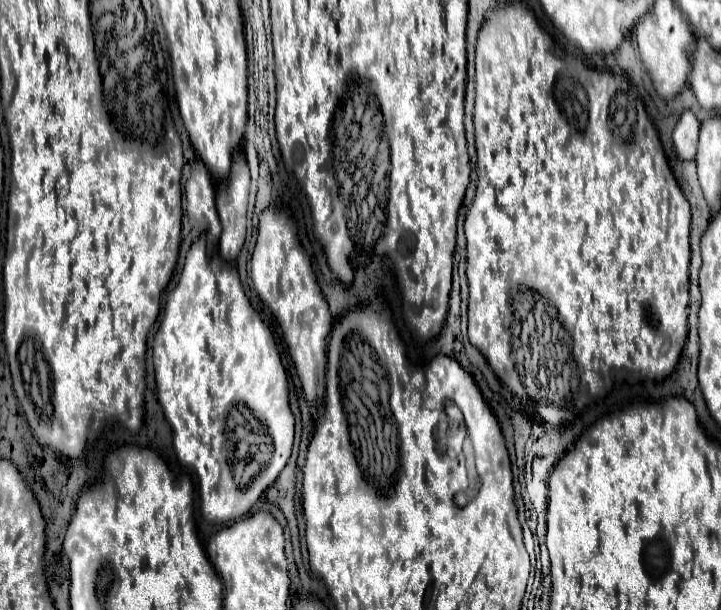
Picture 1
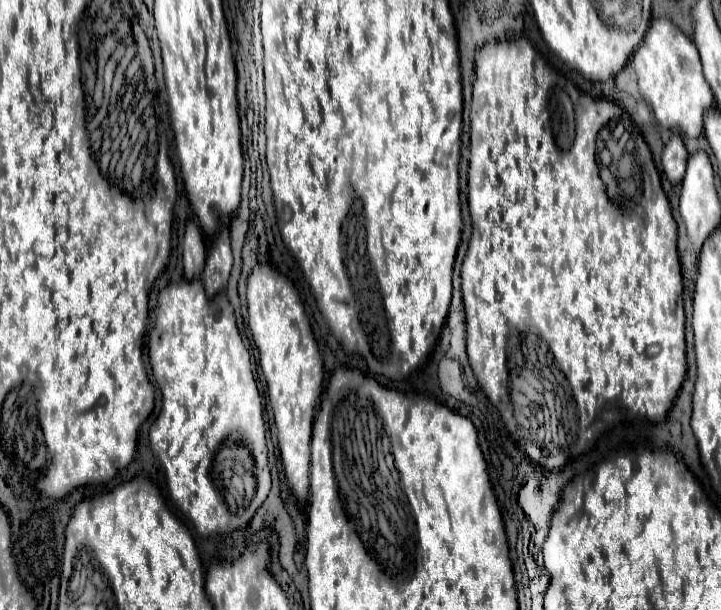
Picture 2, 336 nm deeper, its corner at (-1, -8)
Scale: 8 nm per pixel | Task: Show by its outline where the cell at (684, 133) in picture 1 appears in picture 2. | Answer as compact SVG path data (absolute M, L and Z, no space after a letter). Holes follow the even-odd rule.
M672 135L662 153L662 169L664 169L666 179L672 185L680 183L680 179L684 177L686 161L688 161L688 151L686 151L682 139L678 135Z

